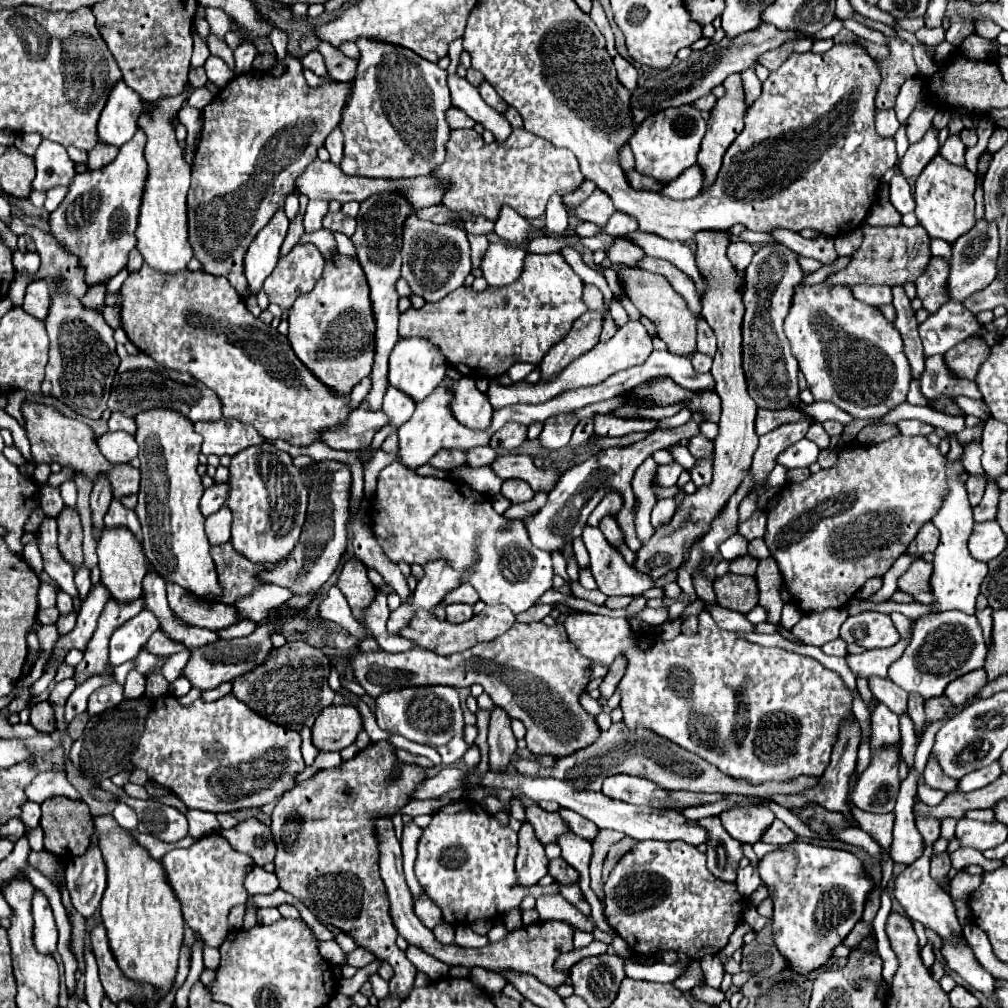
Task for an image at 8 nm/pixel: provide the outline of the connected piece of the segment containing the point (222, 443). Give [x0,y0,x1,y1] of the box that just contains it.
[195,418,265,456]

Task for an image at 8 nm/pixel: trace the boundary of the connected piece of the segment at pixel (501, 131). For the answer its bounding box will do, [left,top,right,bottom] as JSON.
[447,74,512,140]

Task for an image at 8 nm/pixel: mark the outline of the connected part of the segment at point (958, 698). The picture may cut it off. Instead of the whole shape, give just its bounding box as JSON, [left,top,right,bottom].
[945,668,987,706]

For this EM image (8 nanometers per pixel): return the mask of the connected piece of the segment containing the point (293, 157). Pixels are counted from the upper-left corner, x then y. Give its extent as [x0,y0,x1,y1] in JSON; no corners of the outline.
[187,51,349,296]

